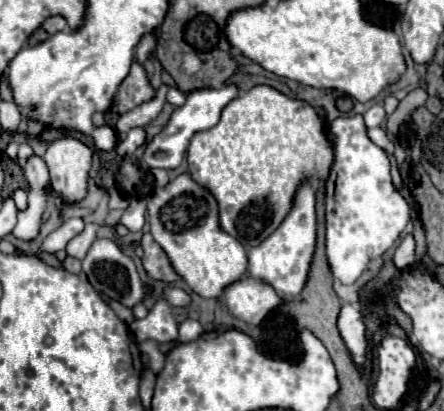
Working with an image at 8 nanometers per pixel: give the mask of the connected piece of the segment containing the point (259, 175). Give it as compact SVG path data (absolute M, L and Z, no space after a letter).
M255 86L223 108L217 126L197 132L191 138L187 162L189 176L215 196L219 204L221 230L231 234L245 248L253 248L259 246L289 214L293 192L297 190L301 180L313 176L325 180L325 176L329 174L329 164L333 164L333 152L325 134L325 126L309 104L287 98L269 86Z

